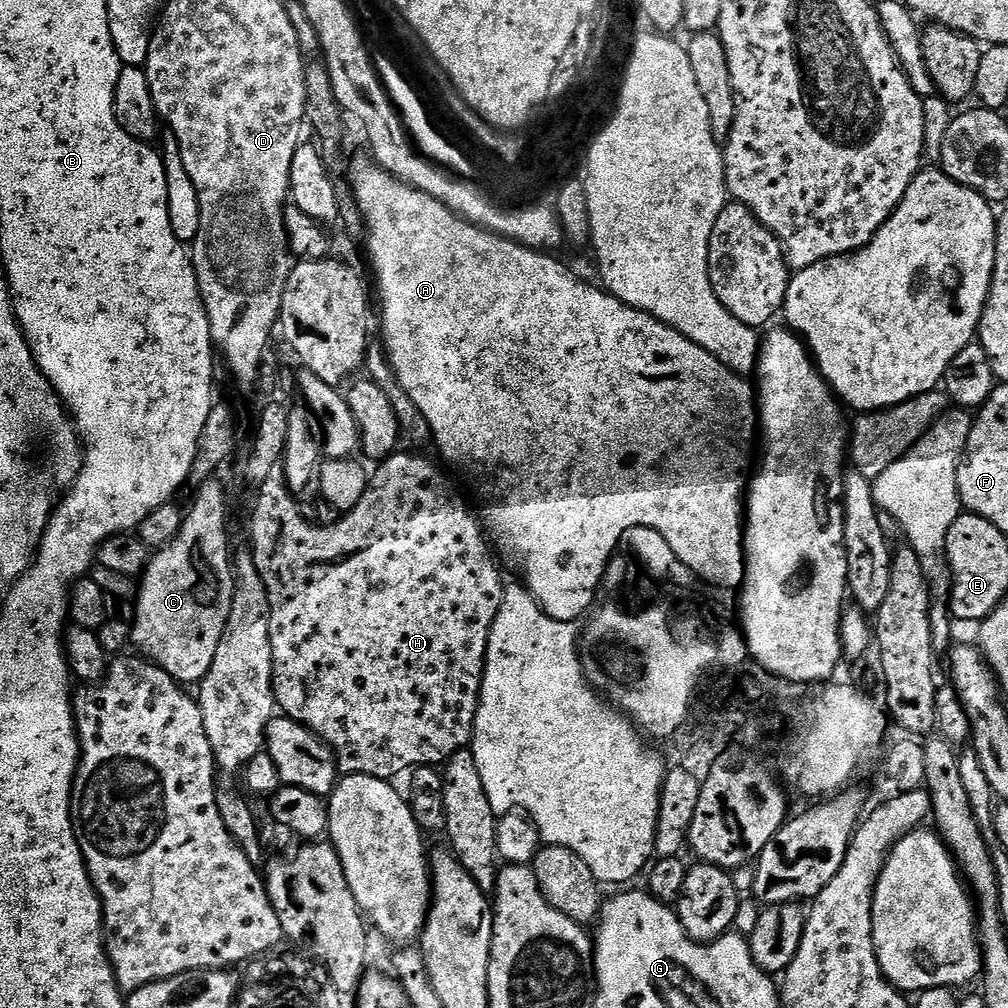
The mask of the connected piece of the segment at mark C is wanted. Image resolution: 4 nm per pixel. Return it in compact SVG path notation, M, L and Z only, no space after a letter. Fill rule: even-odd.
M219 479L201 483L196 505L183 517L180 532L149 559L143 576L138 580L136 621L131 621L131 643L141 648L151 663L167 670L181 685L199 685L218 654L218 642L226 630L232 609L232 591L236 588L234 560L228 556L228 500Z

